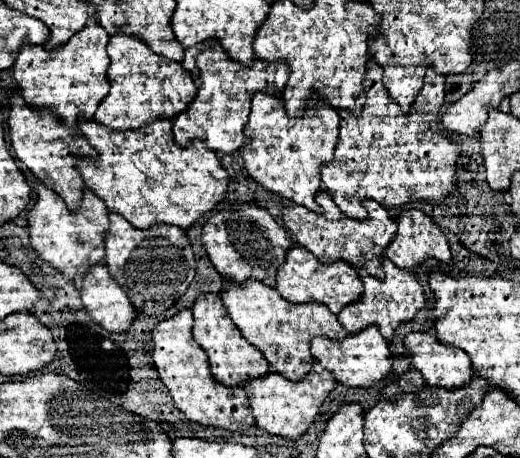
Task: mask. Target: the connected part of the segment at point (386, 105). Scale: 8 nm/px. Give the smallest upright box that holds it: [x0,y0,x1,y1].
[322,56,460,218]

